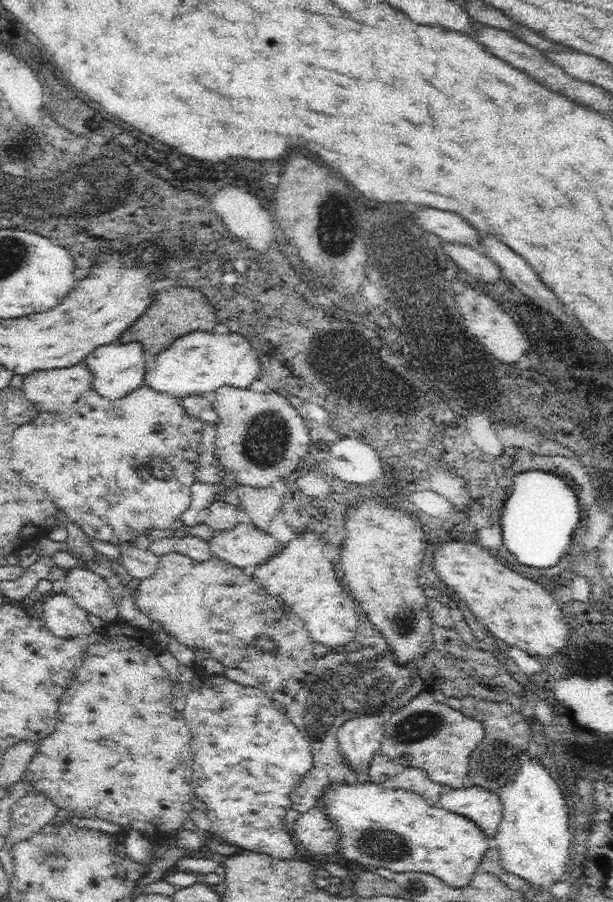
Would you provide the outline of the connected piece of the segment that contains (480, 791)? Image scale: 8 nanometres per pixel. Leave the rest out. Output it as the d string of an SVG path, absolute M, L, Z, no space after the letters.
M473 786L450 790L439 798L437 806L472 818L492 842L503 817L503 804L498 793L492 793L481 786Z

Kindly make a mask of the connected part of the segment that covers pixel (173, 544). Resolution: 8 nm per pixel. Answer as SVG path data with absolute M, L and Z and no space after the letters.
M192 535L185 537L168 536L156 539L150 542L148 550L159 557L168 553L180 553L198 562L204 562L214 556L210 551L209 541Z

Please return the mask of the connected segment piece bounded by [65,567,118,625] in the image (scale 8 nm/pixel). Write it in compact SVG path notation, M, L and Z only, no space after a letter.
M89 568L67 570L67 592L86 611L99 616L105 625L118 616L118 605L112 599L108 583Z

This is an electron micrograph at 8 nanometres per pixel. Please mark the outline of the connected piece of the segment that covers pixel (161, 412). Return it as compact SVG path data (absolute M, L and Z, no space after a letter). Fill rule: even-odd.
M148 386L139 387L137 390L130 392L124 398L118 400L106 400L102 396L98 396L94 390L88 390L70 412L40 412L38 418L24 424L22 428L14 429L14 436L12 436L12 460L14 464L10 464L22 478L32 480L40 486L44 486L44 490L54 498L54 505L61 512L61 515L66 521L72 521L76 525L82 527L82 531L89 536L90 539L95 538L102 542L110 542L113 544L122 544L124 542L133 541L140 534L145 534L147 528L155 529L170 528L170 525L176 518L180 519L182 513L188 510L192 500L191 488L196 482L196 458L198 458L198 448L200 448L200 438L202 436L202 429L204 421L186 413L186 409L182 406L179 397L175 397L170 393L157 392L148 388ZM156 456L163 456L172 467L173 475L167 479L158 479L151 476L149 473L148 462Z

